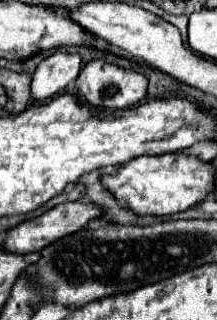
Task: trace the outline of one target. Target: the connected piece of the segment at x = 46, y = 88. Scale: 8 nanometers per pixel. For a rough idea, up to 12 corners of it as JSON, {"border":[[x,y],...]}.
{"border":[[58,50],[34,70],[32,98],[48,100],[76,80],[80,54]]}

